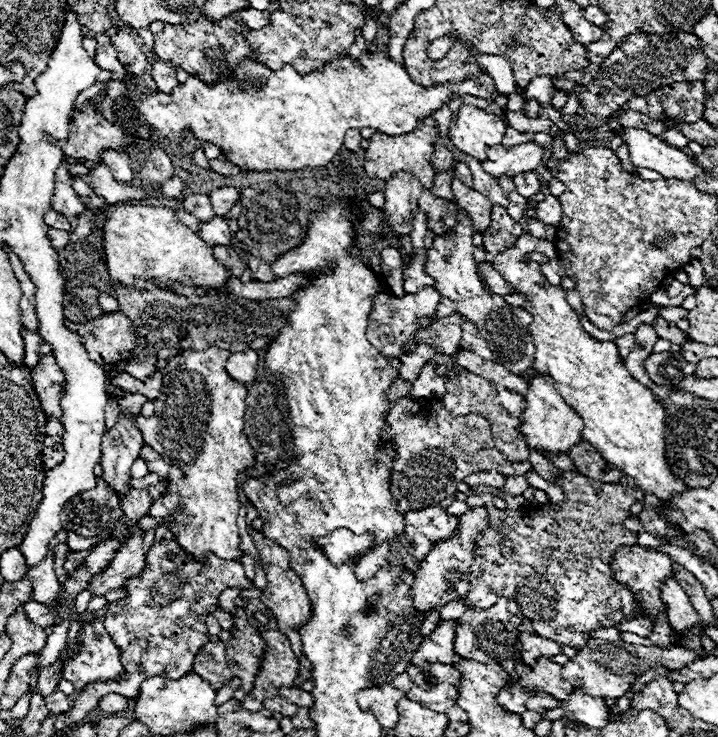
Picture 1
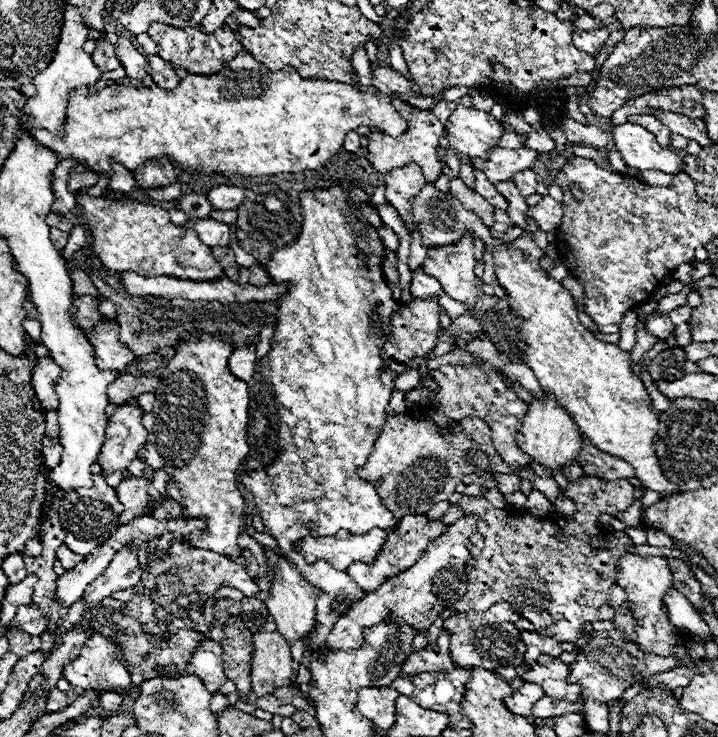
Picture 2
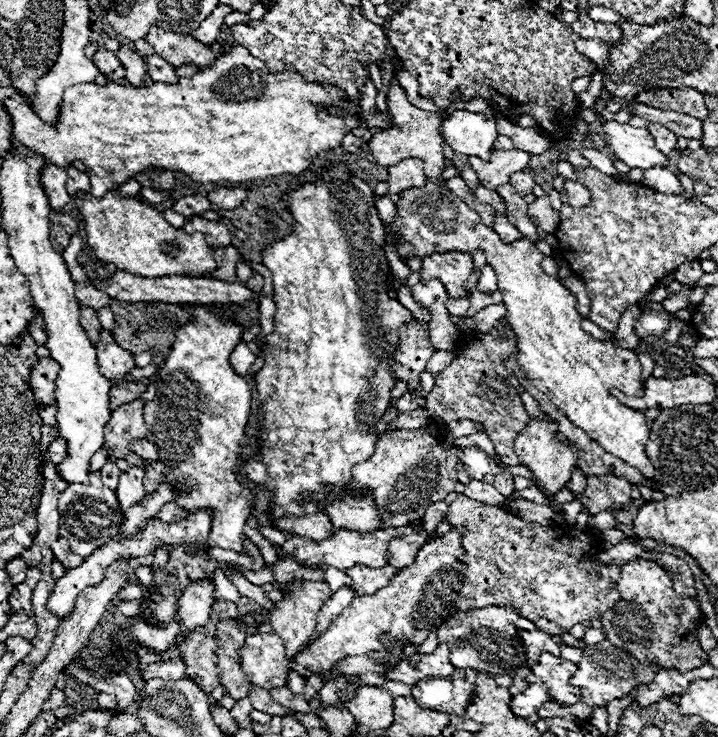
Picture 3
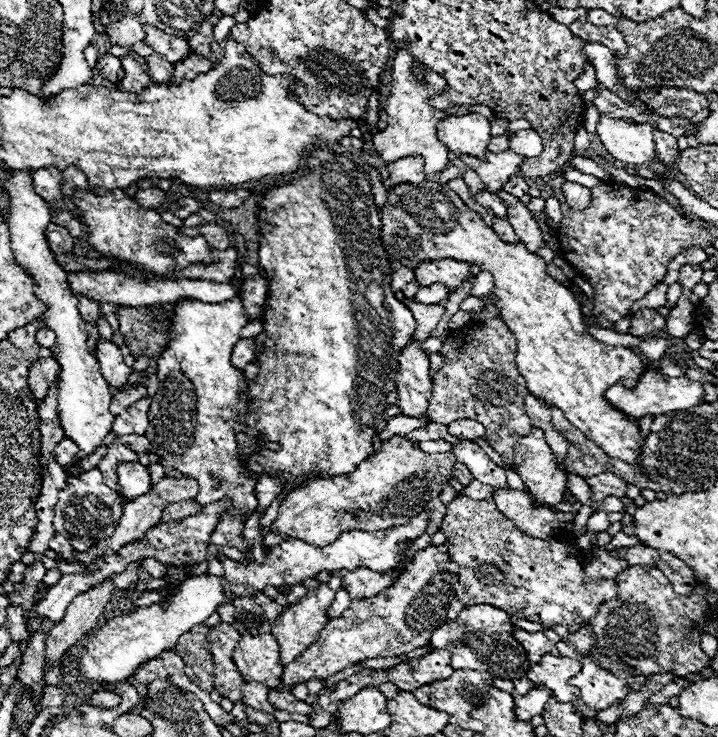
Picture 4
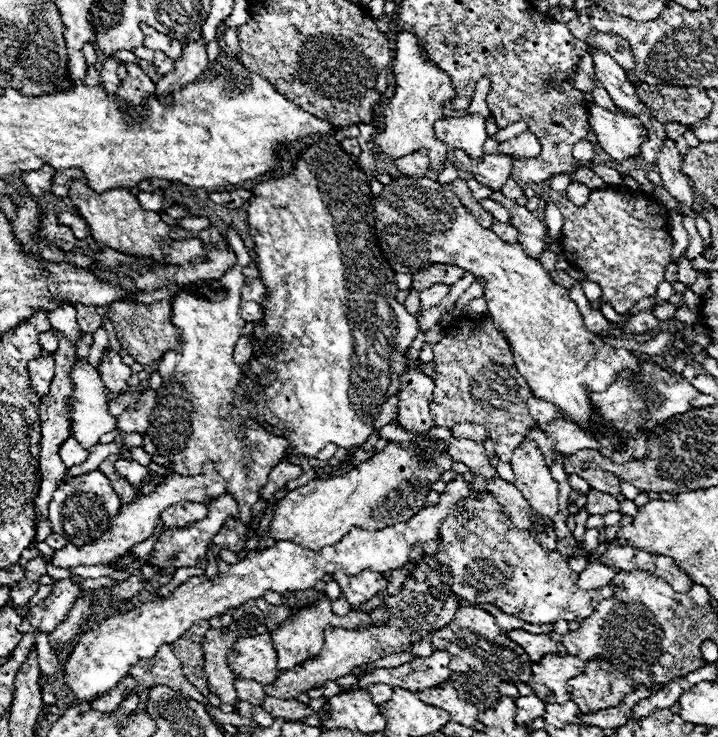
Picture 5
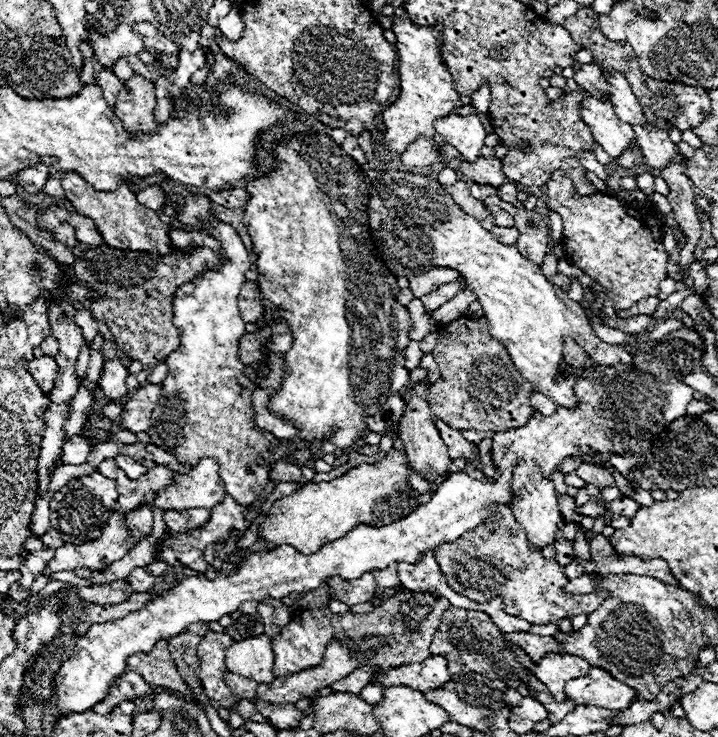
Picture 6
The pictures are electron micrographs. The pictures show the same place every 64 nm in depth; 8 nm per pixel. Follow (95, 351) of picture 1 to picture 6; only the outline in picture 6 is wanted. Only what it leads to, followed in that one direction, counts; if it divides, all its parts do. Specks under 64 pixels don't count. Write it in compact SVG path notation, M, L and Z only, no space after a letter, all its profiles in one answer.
M110 360L104 362L102 374L100 374L100 388L104 392L106 398L110 400L120 400L128 394L126 388L126 378L128 378L128 368L124 364L120 364L120 360Z

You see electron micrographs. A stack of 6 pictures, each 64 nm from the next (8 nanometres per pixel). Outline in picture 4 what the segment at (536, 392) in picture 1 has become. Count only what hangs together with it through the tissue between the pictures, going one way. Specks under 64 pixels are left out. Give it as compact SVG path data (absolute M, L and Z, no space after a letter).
M534 426L526 436L518 440L518 444L514 446L514 468L522 476L526 490L532 492L538 500L542 500L544 504L558 504L562 500L566 482L568 482L568 470L564 464L562 466L556 464L554 452L544 438L544 430Z

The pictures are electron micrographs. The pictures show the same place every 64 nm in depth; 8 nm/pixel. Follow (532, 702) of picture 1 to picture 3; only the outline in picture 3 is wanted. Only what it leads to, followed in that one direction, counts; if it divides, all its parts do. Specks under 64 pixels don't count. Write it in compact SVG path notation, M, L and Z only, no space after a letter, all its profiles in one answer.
M602 640L594 646L586 646L584 648L584 656L578 662L578 670L574 672L574 676L570 678L572 686L578 686L582 690L582 696L579 702L570 706L562 707L556 700L548 700L548 704L544 704L544 708L538 708L538 716L540 718L550 718L550 716L576 716L580 720L586 720L590 716L590 708L592 706L606 706L610 700L614 698L622 698L626 692L652 682L652 678L660 672L660 668L656 664L652 666L644 666L640 664L634 656L630 656L628 652L616 648L614 644L610 644L608 640Z

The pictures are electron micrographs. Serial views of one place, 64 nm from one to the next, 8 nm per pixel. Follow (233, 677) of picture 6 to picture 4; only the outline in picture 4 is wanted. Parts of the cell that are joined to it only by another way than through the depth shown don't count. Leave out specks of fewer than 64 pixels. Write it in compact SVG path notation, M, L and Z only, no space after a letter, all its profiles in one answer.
M246 682L242 700L256 710L262 710L262 712L268 712L268 714L276 712L276 708L268 702L268 688L262 686L260 682Z

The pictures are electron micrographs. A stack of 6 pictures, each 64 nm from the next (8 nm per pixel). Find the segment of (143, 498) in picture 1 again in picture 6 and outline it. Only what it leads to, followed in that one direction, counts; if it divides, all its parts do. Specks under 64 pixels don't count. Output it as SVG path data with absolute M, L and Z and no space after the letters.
M116 456L114 460L116 460L116 466L122 468L130 480L136 480L136 478L140 478L142 474L148 472L146 466L138 464L138 462L136 462L134 458L130 458L130 456Z

